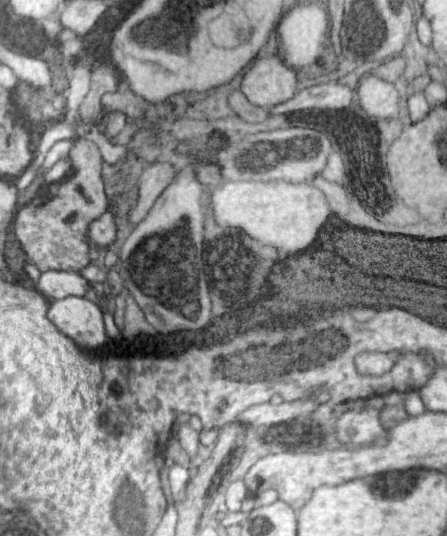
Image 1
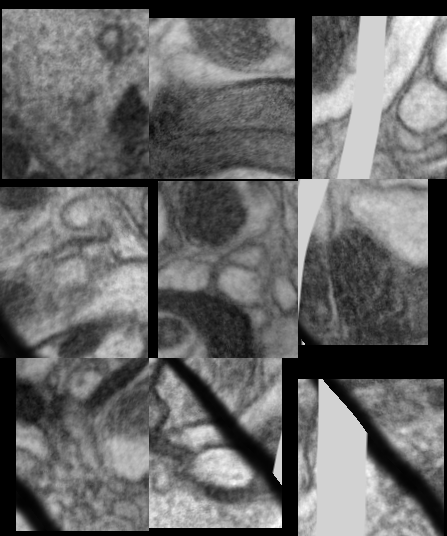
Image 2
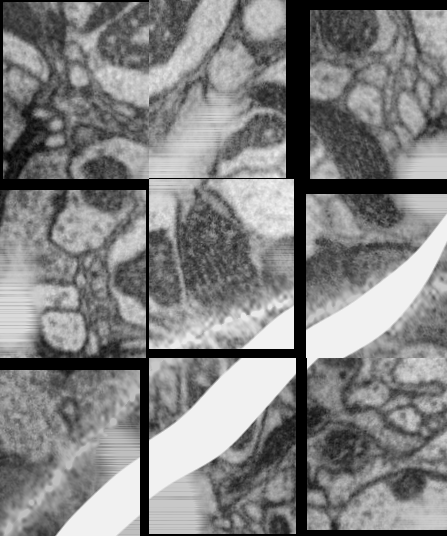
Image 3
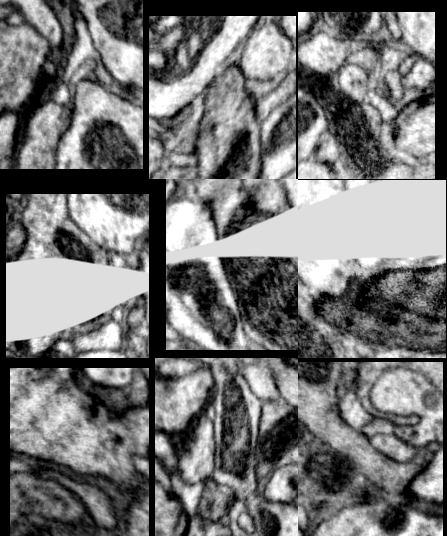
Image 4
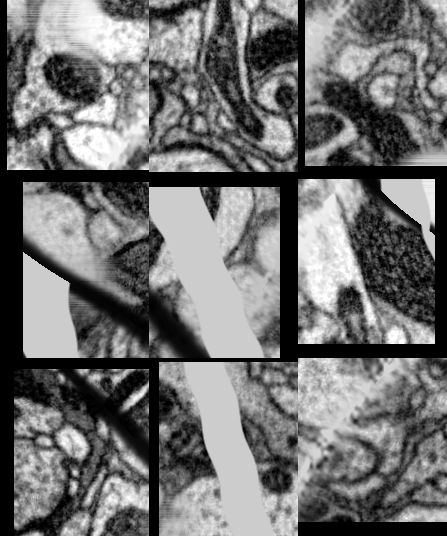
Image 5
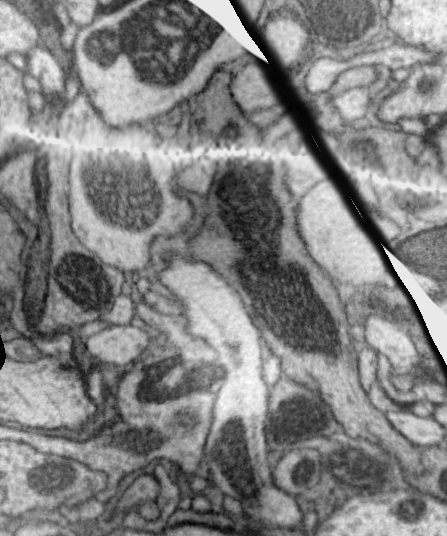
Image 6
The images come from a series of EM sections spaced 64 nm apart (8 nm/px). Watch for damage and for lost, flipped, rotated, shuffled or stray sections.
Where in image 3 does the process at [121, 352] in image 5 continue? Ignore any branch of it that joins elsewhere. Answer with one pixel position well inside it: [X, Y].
[374, 396]

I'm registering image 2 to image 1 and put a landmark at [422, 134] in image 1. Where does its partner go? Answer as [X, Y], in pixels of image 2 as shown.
[292, 320]

